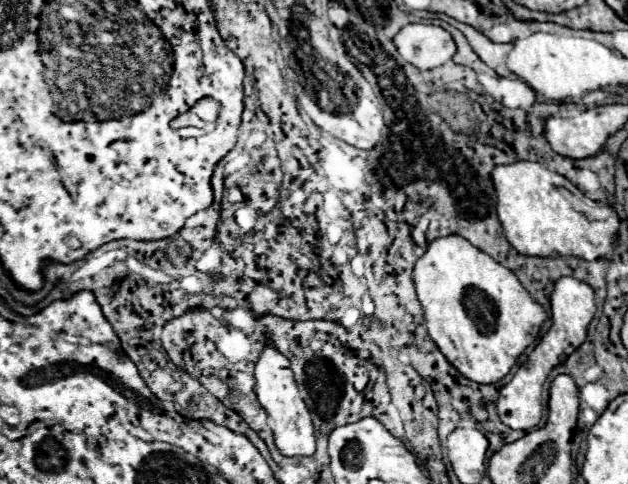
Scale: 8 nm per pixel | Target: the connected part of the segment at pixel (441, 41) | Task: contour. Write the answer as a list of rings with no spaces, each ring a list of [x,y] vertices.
[[[409,24],[399,30],[393,44],[403,60],[419,70],[431,70],[445,64],[457,50],[451,34],[433,24]]]

